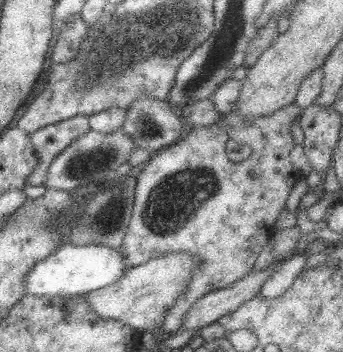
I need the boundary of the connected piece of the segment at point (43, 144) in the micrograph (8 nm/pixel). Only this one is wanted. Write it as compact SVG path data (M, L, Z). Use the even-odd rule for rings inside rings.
M80 115L70 120L56 122L32 133L32 142L36 144L36 150L43 156L43 160L40 161L40 168L36 169L36 173L28 179L28 185L45 186L55 160L64 150L72 146L72 141L90 130L89 116Z

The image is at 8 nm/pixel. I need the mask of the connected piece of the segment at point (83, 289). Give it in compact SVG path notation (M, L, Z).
M64 244L28 273L28 293L34 296L78 296L109 287L128 270L123 252L104 244Z

